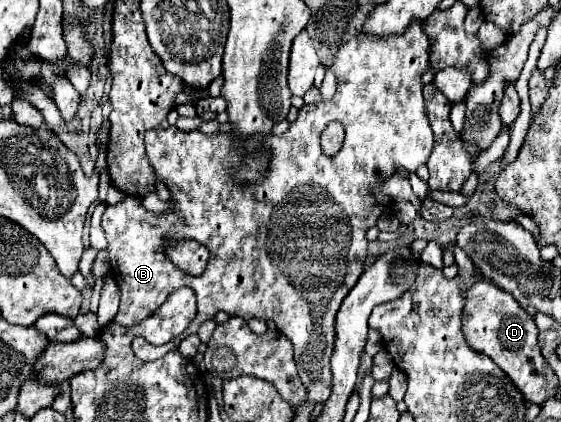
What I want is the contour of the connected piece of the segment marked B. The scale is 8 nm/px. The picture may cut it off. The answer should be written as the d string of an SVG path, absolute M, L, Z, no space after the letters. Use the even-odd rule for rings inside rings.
M411 21L411 25L407 27L405 33L401 35L389 35L389 37L377 37L377 35L359 35L359 37L353 37L351 41L347 41L345 45L339 47L337 55L335 55L335 61L331 65L331 69L335 71L337 75L337 93L331 101L319 101L319 103L313 103L313 105L303 105L299 109L299 117L289 125L289 129L281 135L273 135L269 133L267 137L265 135L251 135L247 139L239 139L239 137L231 137L231 133L215 133L215 135L205 135L201 133L199 129L197 131L181 131L177 129L175 125L167 127L167 129L151 129L151 133L147 133L145 137L145 149L147 149L147 157L151 161L151 167L157 175L159 181L163 181L171 195L173 195L173 205L175 209L171 213L151 213L147 211L139 199L135 197L125 197L121 203L117 205L107 205L103 217L101 217L101 227L107 235L107 253L109 253L109 263L111 263L111 273L113 277L117 279L119 287L121 287L121 305L119 305L119 311L115 315L115 323L119 325L127 325L127 327L133 327L137 323L141 323L145 317L153 315L161 305L163 301L169 297L169 293L173 293L175 289L179 287L191 287L197 295L197 317L193 319L193 323L179 335L175 337L171 343L163 345L163 347L155 347L151 343L147 343L143 337L135 337L133 339L133 353L141 359L141 361L155 361L155 359L161 359L167 351L179 347L179 343L187 337L187 335L193 335L197 333L199 325L207 319L213 319L219 311L225 311L229 313L231 317L243 317L245 321L249 321L251 317L259 317L259 319L271 319L275 321L277 329L293 343L293 349L295 349L295 363L297 363L297 369L299 369L299 377L303 381L303 385L307 387L307 397L309 401L313 403L323 403L327 401L327 391L331 391L331 369L329 369L329 359L331 359L331 353L333 353L333 347L335 347L335 313L339 311L339 305L343 301L343 297L347 297L347 293L351 291L351 285L355 285L355 281L359 279L359 275L363 273L363 263L365 263L365 255L367 255L367 229L377 225L379 217L381 215L392 215L393 201L385 195L381 195L381 189L377 185L377 179L375 179L375 171L381 171L383 175L391 175L395 173L398 167L404 168L408 172L416 172L416 170L427 163L427 157L433 149L433 131L429 127L429 121L427 121L427 115L425 115L425 103L423 103L423 93L421 93L421 75L425 73L425 69L429 69L429 57L427 57L427 45L429 45L429 37L423 29L425 21ZM331 121L339 121L343 127L345 127L345 143L341 147L341 151L333 157L327 157L323 151L321 151L321 145L319 145L319 135L321 131L327 127L327 123ZM257 151L271 151L271 161L267 165L267 171L265 171L265 177L259 181L259 183L235 183L233 179L233 171L239 169L239 165L243 165L245 157L251 155L251 153L257 153ZM163 237L189 237L189 239L195 239L199 243L203 243L211 257L209 257L209 265L205 269L203 275L199 277L191 277L183 271L179 271L163 253Z

